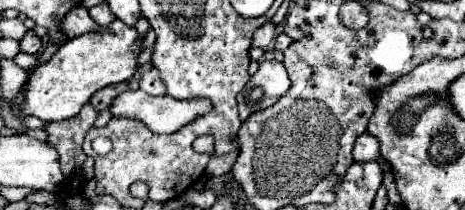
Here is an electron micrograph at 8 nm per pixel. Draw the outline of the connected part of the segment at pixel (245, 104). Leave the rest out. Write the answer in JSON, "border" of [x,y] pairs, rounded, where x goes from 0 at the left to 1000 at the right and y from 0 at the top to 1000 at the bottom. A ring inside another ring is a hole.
{"border":[[[572,286],[559,305],[555,343],[533,381],[533,400],[512,448],[516,562],[529,571],[542,533],[568,524],[598,486],[598,467],[624,419],[624,371],[615,324],[598,286]]]}

